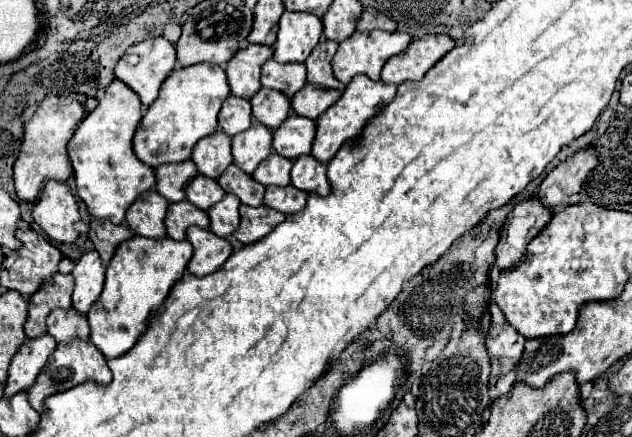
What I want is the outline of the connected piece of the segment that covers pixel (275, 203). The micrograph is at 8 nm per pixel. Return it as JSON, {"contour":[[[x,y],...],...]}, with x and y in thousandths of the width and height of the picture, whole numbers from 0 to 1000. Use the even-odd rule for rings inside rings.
{"contour":[[[424,426],[418,467],[446,485],[446,490],[468,490],[484,471],[487,439],[475,439],[472,430],[459,426]]]}

